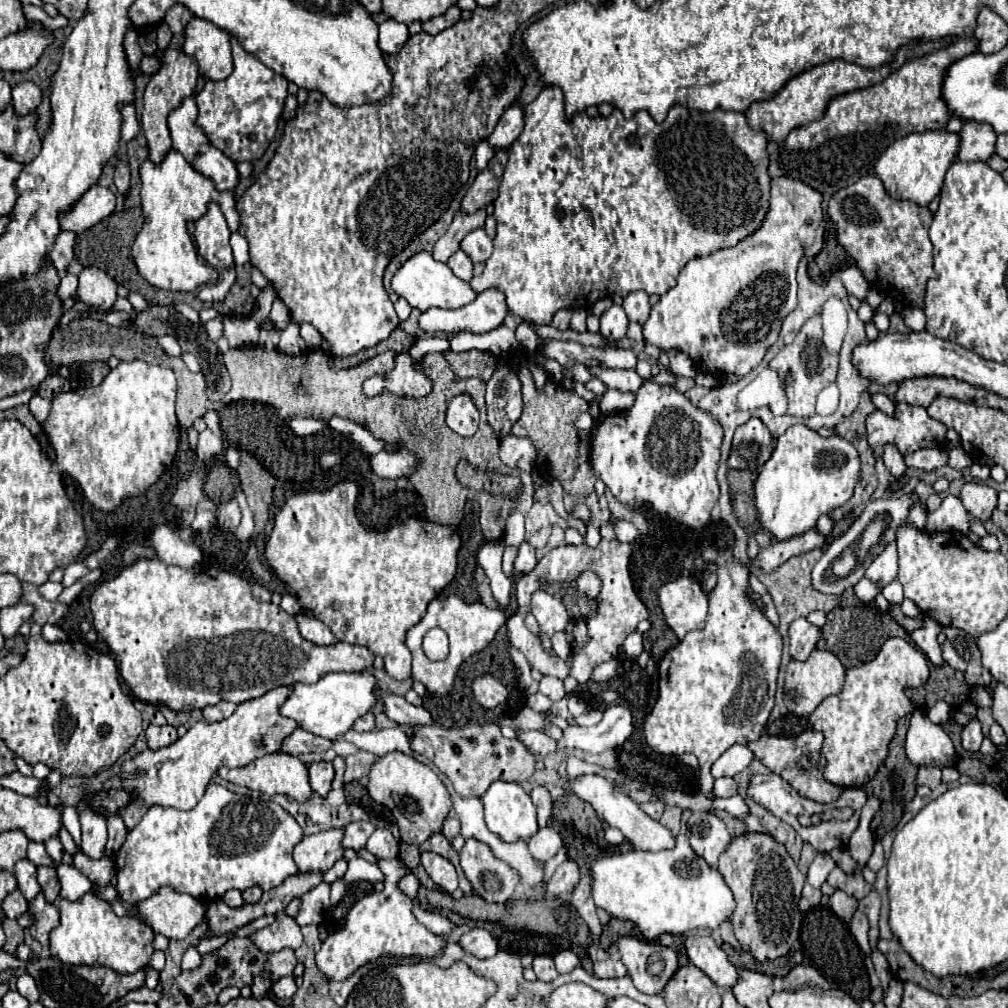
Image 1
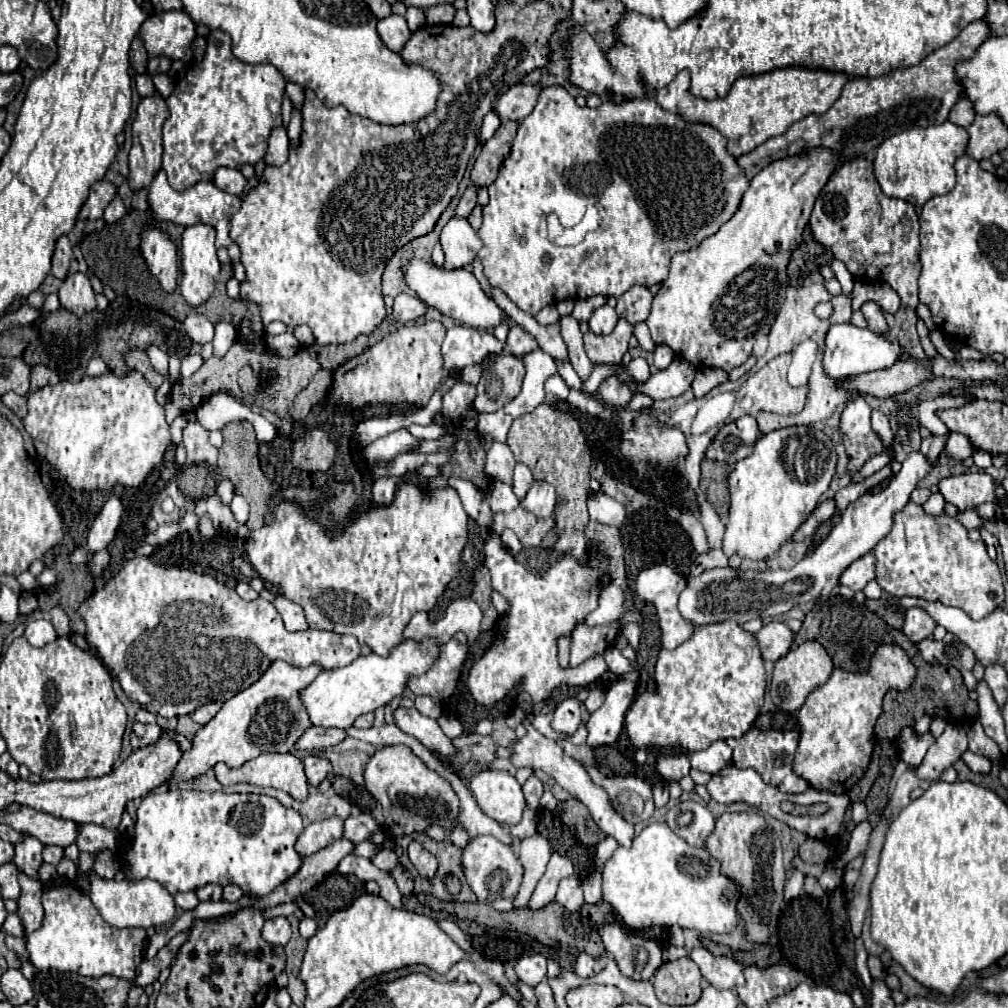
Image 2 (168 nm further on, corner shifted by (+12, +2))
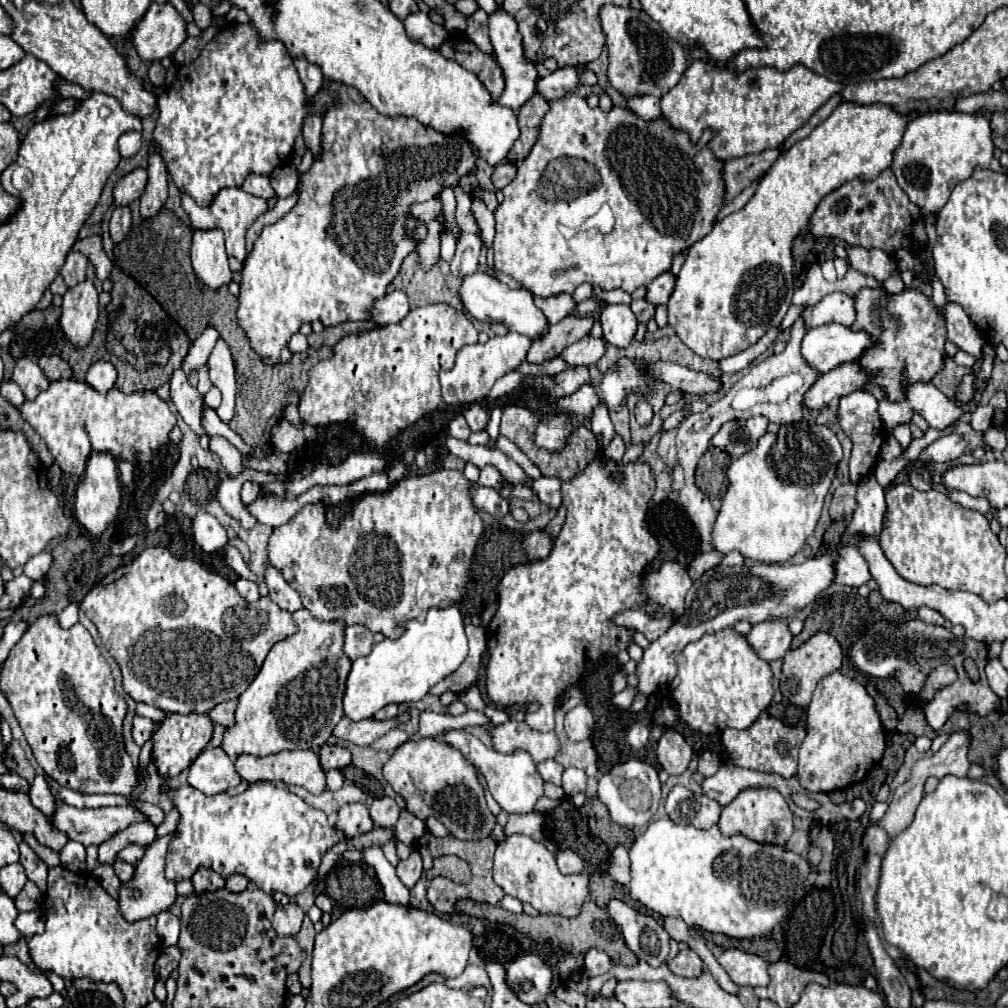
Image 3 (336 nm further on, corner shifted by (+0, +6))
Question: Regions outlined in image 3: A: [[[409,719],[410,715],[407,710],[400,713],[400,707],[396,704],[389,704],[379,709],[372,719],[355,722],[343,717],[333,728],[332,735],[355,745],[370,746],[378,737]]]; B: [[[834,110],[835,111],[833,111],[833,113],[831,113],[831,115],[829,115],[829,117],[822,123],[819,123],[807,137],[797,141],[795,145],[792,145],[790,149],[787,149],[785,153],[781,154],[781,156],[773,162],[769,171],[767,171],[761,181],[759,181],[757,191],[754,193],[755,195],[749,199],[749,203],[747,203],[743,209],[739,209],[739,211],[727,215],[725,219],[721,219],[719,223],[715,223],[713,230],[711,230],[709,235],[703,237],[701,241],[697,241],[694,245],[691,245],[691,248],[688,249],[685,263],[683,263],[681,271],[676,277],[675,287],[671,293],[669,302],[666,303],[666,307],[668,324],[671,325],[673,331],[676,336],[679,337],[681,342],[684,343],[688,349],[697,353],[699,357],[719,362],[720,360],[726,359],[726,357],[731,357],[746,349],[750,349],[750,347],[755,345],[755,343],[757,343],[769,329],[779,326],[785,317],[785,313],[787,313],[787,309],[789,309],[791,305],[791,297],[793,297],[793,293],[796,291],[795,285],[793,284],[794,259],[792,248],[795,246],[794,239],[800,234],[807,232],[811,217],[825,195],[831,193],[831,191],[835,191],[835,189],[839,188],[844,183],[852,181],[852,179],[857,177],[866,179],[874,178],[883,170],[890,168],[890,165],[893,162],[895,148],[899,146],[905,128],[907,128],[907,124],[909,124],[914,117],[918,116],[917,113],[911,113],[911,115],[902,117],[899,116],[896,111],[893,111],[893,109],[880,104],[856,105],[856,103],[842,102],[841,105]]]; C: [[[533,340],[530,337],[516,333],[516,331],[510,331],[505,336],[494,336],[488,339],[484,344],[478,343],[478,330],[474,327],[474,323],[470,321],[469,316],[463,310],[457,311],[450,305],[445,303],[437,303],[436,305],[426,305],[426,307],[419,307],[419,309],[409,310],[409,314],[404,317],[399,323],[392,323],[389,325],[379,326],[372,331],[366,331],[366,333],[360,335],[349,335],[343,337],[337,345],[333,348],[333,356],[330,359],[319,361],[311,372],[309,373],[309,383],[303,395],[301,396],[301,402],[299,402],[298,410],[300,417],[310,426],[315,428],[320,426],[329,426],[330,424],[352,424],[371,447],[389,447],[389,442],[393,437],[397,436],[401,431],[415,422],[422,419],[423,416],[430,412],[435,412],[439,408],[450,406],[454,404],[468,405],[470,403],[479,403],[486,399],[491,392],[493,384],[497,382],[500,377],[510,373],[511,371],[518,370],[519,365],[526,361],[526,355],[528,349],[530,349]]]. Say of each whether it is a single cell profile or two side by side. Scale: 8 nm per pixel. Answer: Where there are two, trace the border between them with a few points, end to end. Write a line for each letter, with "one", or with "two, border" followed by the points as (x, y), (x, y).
A: two, border (399, 712), (395, 718), (386, 720), (372, 718)
B: one
C: two, border (477, 343), (465, 344), (456, 353), (453, 366), (439, 376), (441, 396), (444, 404)

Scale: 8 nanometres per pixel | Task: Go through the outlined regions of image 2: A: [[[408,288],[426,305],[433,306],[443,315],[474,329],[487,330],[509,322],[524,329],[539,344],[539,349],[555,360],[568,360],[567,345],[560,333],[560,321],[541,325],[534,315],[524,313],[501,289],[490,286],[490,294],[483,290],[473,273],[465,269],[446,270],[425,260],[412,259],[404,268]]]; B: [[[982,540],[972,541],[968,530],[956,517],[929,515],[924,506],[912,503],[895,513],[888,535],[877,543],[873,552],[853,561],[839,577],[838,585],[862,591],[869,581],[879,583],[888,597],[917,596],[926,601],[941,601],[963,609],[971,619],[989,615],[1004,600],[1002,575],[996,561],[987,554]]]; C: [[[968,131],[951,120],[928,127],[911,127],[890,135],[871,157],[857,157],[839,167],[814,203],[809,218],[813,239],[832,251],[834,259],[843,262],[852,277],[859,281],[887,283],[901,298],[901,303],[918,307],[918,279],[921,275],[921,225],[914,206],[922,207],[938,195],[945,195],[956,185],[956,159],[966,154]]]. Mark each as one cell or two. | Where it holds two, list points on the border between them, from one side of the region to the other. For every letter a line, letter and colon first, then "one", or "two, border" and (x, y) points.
A: two, border (490, 294), (504, 310), (509, 320)
B: two, border (873, 552), (874, 566), (874, 580)
C: two, border (872, 158), (874, 177), (880, 188), (887, 195), (906, 200), (913, 206)

